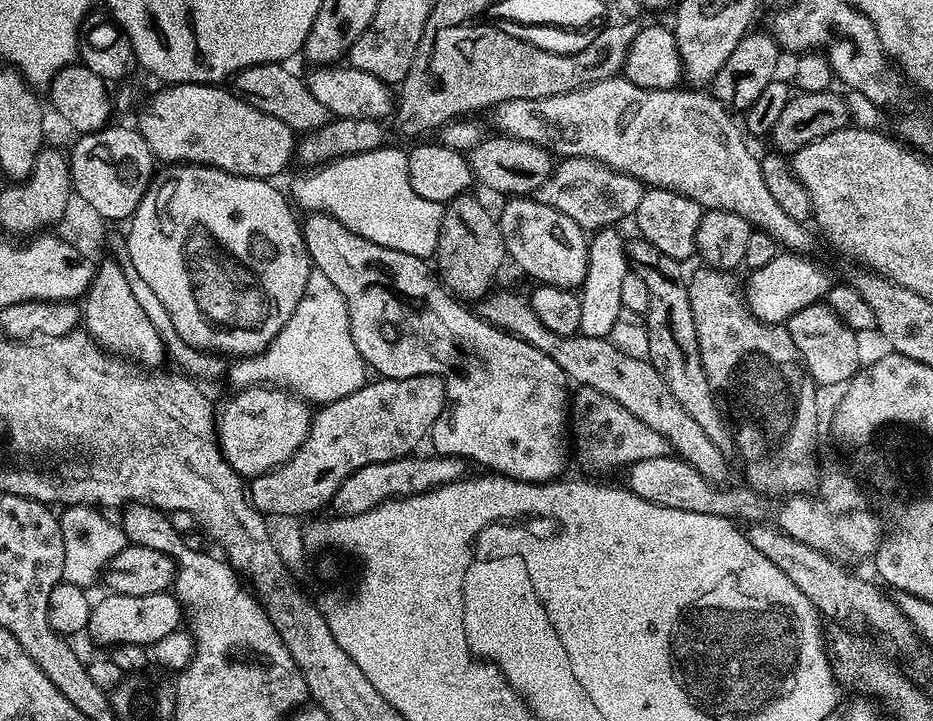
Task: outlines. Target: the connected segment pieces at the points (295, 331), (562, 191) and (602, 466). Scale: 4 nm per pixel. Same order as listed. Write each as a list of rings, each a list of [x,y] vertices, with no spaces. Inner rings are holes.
[[[313,270],[308,275],[306,290],[292,320],[300,328],[285,327],[263,352],[251,358],[237,359],[228,372],[228,380],[236,390],[257,385],[275,386],[312,406],[332,404],[336,401],[336,388],[328,394],[328,356],[360,356],[351,338],[347,303],[325,274]]]
[[[577,156],[564,158],[559,161],[556,167],[553,167],[552,177],[534,193],[535,199],[541,201],[546,206],[566,214],[566,218],[574,218],[578,226],[585,230],[599,230],[611,228],[619,225],[619,220],[635,217],[638,210],[638,202],[642,202],[642,194],[646,190],[645,185],[641,184],[632,176],[622,174],[613,168],[607,168],[606,165],[598,163],[597,160],[583,160]]]
[[[580,386],[576,391],[570,400],[570,434],[574,436],[572,456],[583,475],[608,474],[618,466],[628,468],[638,461],[667,453],[667,439],[646,426],[618,401],[592,387]]]

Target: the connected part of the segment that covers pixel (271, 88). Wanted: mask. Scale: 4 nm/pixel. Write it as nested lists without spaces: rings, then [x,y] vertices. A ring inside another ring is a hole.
[[[283,63],[259,64],[237,72],[230,81],[231,91],[250,106],[262,110],[262,114],[270,114],[270,118],[278,118],[278,122],[286,122],[293,133],[315,134],[329,123],[330,114],[314,94],[310,94],[307,83],[300,80]]]

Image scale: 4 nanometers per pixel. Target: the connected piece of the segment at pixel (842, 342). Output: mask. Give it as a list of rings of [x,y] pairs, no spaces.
[[[817,302],[798,310],[798,314],[786,321],[786,335],[794,338],[798,346],[800,361],[807,368],[809,376],[821,389],[832,388],[835,384],[847,385],[848,381],[860,371],[860,344],[857,333],[851,332],[827,303]]]

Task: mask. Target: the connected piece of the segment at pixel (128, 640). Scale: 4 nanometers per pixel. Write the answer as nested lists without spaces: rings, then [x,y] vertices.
[[[171,591],[155,592],[145,596],[108,594],[105,597],[105,600],[95,601],[92,604],[92,613],[86,629],[87,635],[97,645],[139,644],[151,646],[158,638],[166,638],[166,634],[175,632],[181,627],[182,605]]]

